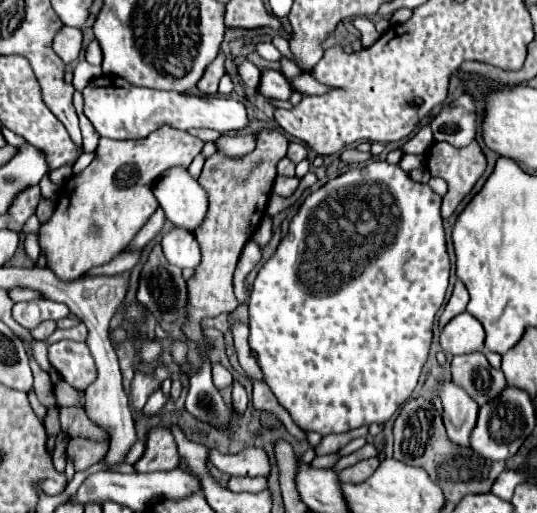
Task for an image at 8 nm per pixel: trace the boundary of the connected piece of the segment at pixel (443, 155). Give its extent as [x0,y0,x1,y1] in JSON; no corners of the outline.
[427,142,485,218]

